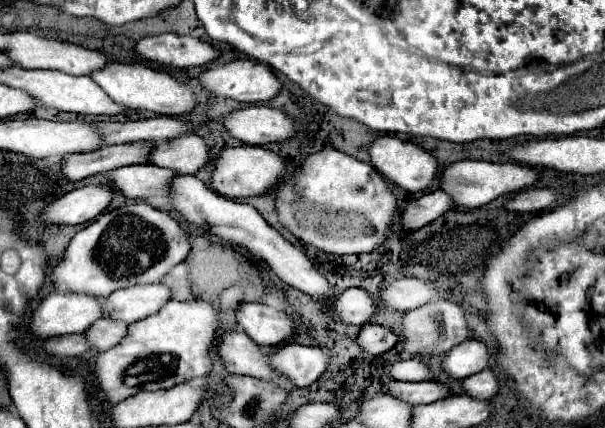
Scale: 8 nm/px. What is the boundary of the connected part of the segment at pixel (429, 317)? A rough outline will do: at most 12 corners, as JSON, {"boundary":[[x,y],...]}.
{"boundary":[[428,302],[402,318],[404,350],[446,354],[468,340],[464,310]]}

